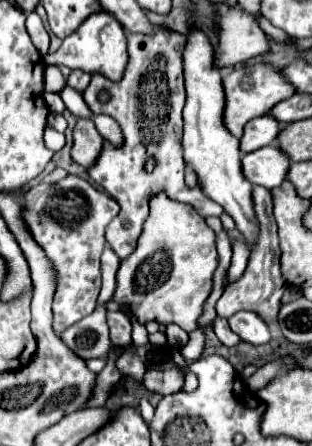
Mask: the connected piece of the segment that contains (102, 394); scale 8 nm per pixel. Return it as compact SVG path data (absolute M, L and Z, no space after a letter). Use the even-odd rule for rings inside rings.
M114 355L108 357L106 367L96 375L96 393L92 393L92 401L88 401L88 405L84 407L104 407L106 399L110 397L112 387L116 387L116 383L120 381L120 373L114 365Z

